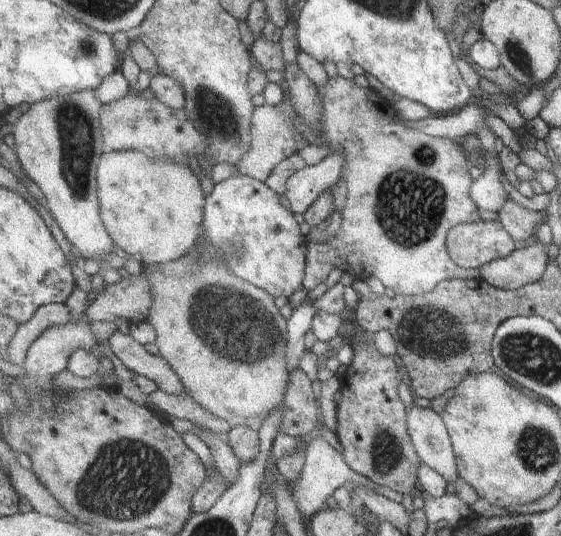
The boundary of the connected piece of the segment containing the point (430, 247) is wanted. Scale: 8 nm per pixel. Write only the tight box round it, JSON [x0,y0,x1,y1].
[237,75,482,296]

